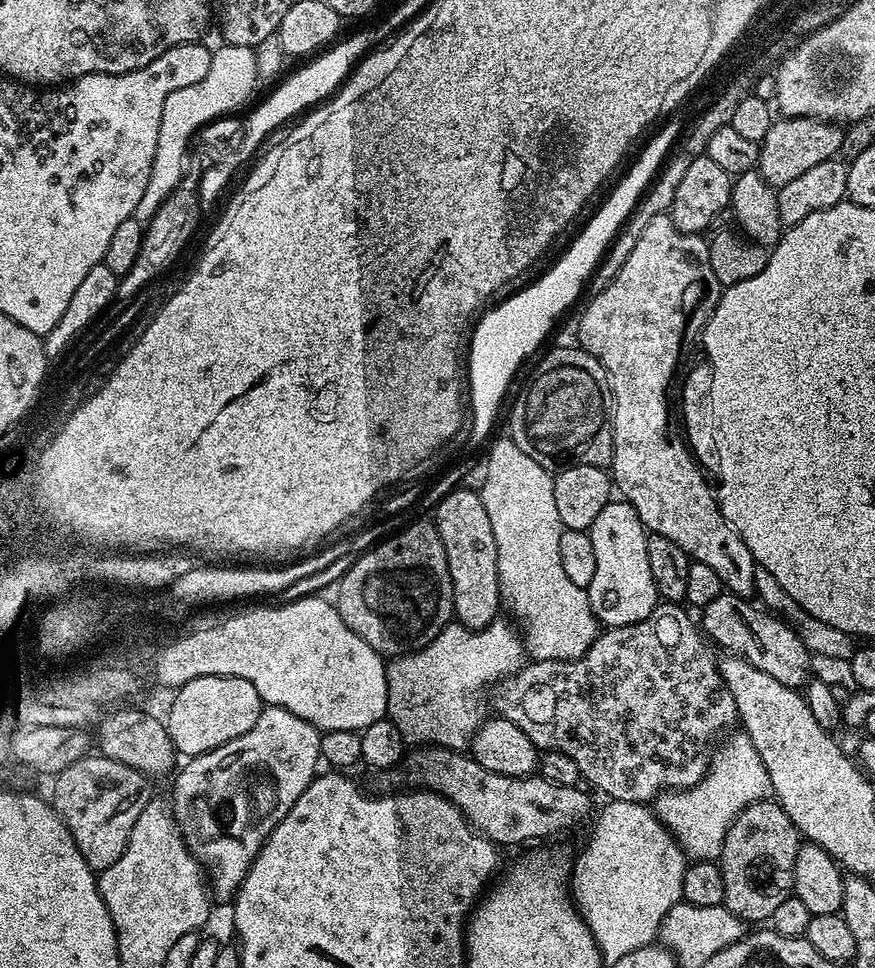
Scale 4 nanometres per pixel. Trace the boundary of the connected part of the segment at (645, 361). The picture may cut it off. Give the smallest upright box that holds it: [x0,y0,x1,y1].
[578,214,756,597]

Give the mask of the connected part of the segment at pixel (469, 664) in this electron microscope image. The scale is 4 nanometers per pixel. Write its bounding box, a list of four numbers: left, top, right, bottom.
[387,618,526,750]

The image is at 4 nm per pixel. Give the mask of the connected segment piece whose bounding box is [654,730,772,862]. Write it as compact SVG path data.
M736 730L717 747L707 774L693 788L660 793L654 801L654 811L668 827L669 834L680 843L680 849L689 861L716 860L739 812L771 796L770 774L766 774L766 766L762 766L754 742L750 742L744 731Z

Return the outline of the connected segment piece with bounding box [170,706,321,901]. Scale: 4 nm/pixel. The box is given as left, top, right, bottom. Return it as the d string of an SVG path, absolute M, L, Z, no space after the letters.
M268 706L261 711L258 722L246 730L246 734L200 756L191 757L185 763L188 765L180 773L175 773L176 785L172 788L170 804L175 809L174 815L184 843L206 869L210 892L215 899L217 896L220 900L231 901L235 897L258 850L262 850L274 826L290 814L294 802L302 798L302 790L306 790L318 774L316 764L321 763L320 734L320 729L296 714L290 714L290 710Z

